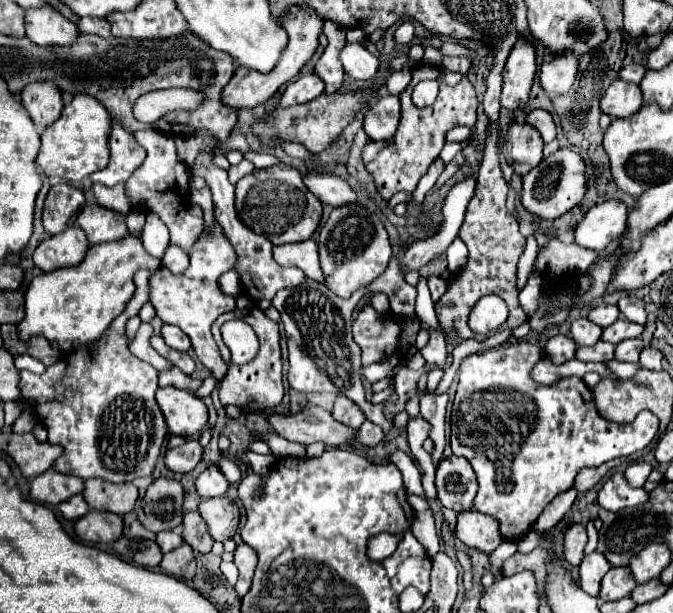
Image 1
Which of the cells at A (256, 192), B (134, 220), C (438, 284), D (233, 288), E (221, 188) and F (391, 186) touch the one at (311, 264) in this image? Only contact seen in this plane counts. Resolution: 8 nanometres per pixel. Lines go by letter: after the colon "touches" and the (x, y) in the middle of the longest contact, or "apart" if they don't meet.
A: touches (294, 242)
B: apart
C: apart
D: apart
E: touches (287, 266)
F: apart

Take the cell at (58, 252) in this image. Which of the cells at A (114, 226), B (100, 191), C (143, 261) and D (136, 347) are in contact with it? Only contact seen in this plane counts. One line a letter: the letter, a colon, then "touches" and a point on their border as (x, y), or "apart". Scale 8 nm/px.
A: touches (83, 232)
B: apart
C: touches (68, 266)
D: apart

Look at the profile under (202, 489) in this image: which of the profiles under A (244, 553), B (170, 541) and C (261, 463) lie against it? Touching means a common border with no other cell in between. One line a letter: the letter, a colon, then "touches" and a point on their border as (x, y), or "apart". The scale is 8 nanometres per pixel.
A: apart
B: apart
C: apart

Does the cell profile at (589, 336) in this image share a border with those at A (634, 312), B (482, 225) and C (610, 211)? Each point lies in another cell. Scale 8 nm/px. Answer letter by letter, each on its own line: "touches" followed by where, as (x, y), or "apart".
A: apart
B: apart
C: apart

